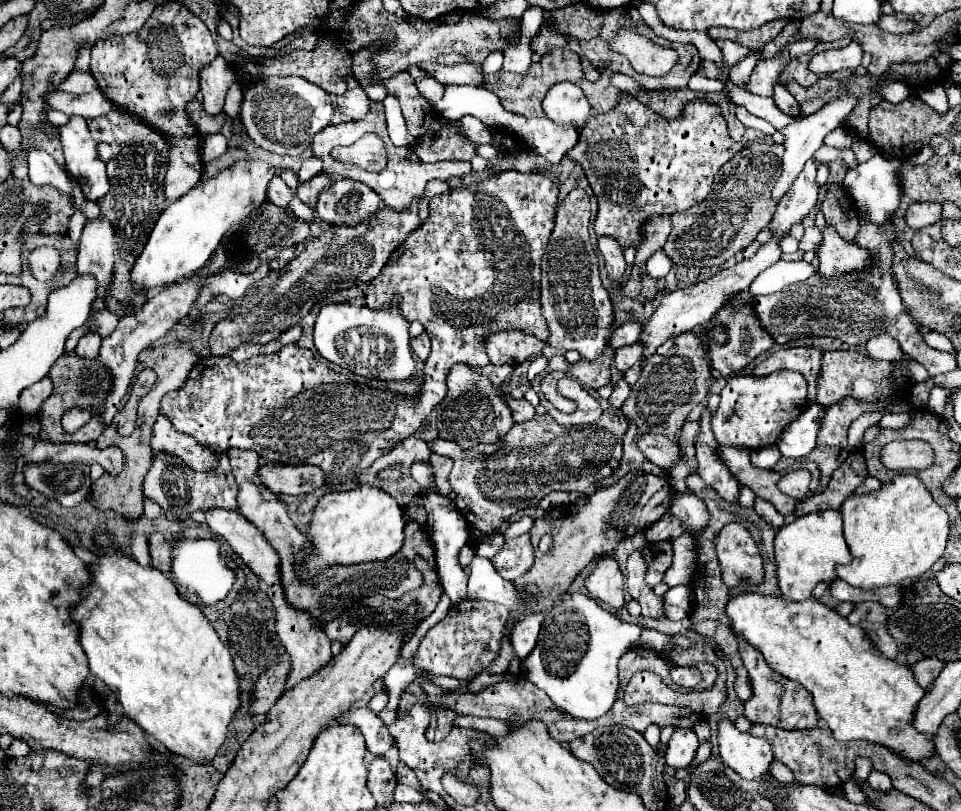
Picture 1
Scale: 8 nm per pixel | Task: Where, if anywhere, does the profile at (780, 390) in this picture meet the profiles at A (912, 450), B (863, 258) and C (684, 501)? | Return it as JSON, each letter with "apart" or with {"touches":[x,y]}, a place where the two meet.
{"A":"apart","B":"apart","C":"apart"}

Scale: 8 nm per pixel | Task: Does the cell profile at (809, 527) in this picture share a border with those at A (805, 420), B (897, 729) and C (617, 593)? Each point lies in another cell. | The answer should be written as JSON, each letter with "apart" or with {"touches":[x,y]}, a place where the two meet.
{"A":"apart","B":{"touches":[794,600]},"C":"apart"}

